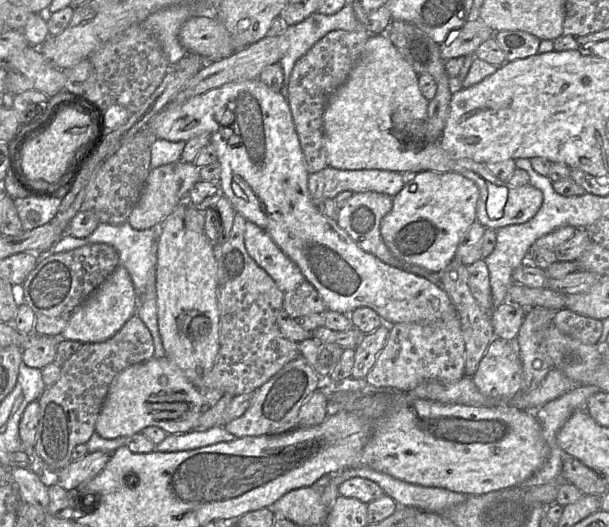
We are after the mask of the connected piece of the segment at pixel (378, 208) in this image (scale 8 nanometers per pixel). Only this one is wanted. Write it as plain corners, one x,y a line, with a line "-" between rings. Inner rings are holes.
370,191
354,192
338,211
335,220
337,224
351,237
351,239
355,241
365,252
374,255
382,262
390,266
424,277
430,281
437,281
437,273
431,273
420,266
409,264
398,259
385,245
380,232
380,224
383,217
391,211
392,207
392,197
386,194

